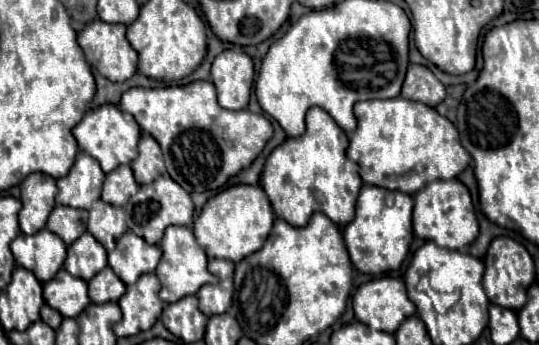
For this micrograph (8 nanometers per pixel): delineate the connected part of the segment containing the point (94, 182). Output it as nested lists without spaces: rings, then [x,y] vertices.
[[[79,151],[69,173],[57,179],[59,193],[55,201],[59,205],[69,205],[77,209],[91,209],[91,203],[101,197],[103,179],[105,173],[99,167],[99,161],[85,151]]]

